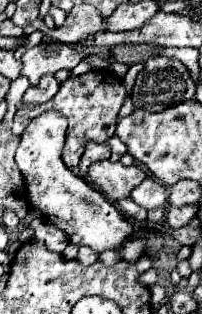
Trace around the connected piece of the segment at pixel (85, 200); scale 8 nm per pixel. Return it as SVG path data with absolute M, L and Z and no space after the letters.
M48 110L36 116L22 134L22 142L16 150L16 164L22 170L26 180L26 194L34 208L42 212L42 216L66 232L68 240L74 244L86 244L96 254L102 250L116 250L122 242L132 234L132 224L122 218L122 214L86 180L70 172L60 154L64 148L66 136L66 118L54 110Z

